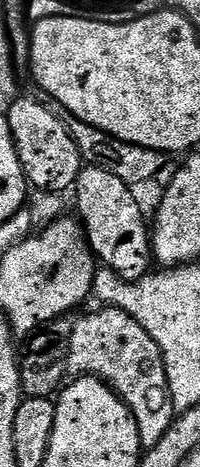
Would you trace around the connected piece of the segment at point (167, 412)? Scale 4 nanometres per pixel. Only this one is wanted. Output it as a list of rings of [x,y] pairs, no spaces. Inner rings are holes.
[[[102,306],[99,309],[99,312],[90,312],[87,316],[77,317],[74,320],[70,349],[66,355],[67,373],[74,378],[87,374],[101,376],[110,385],[111,390],[126,403],[128,410],[132,410],[143,449],[151,448],[156,446],[156,442],[166,433],[168,426],[172,426],[176,415],[168,386],[168,370],[164,366],[164,354],[160,346],[152,342],[148,330],[144,330],[144,326],[136,322],[136,318],[113,306]]]

